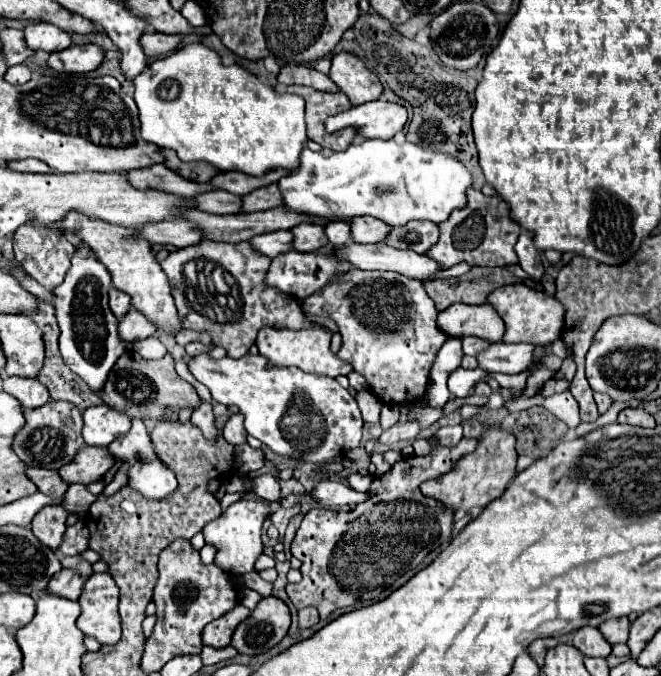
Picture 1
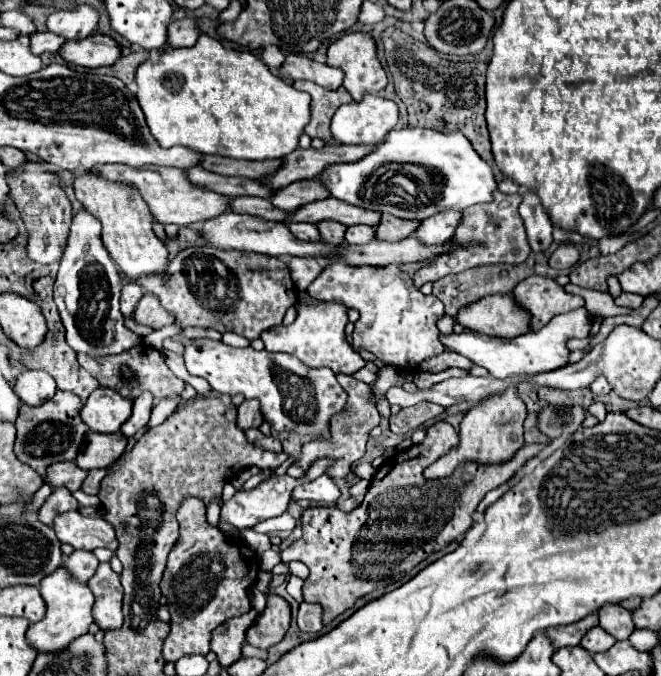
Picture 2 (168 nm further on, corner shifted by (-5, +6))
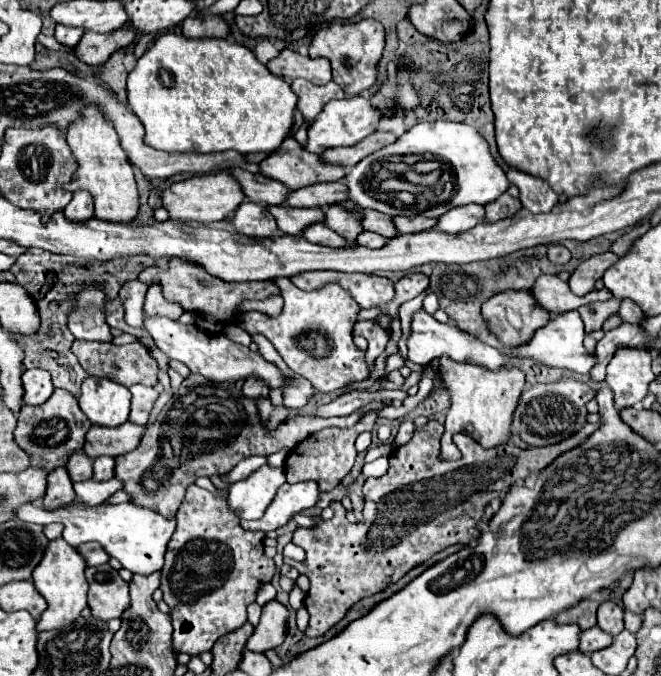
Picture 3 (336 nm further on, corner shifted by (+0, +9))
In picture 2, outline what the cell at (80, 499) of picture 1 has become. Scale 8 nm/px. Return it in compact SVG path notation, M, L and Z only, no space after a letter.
M96 469L96 471L88 471L88 477L82 483L82 491L90 493L90 495L98 495L100 491L100 481L106 477L106 469Z

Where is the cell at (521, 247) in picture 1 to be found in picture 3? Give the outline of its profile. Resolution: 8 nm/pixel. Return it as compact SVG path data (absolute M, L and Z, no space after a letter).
M509 168L507 178L519 188L519 200L529 212L549 212L559 202L559 196L541 178L535 178L517 168Z

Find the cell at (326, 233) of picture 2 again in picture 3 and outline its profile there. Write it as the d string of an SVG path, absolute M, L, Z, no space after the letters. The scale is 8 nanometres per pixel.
M331 206L331 208L327 208L327 224L325 226L339 232L347 240L355 240L363 232L361 216L363 216L361 212L351 212L347 208Z

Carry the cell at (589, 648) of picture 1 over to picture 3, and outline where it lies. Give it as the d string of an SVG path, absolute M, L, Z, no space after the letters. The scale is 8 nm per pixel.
M593 626L593 628L581 632L579 652L585 654L585 656L589 656L589 654L595 652L595 650L603 650L603 648L611 646L611 642L613 642L613 638L611 638L607 632L603 632L603 630L599 630L597 626Z

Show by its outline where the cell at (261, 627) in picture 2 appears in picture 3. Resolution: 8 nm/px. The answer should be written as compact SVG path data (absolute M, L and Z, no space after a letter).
M271 600L267 606L263 606L261 620L251 638L247 640L247 650L267 652L283 644L287 632L287 616L289 616L287 608L277 600Z

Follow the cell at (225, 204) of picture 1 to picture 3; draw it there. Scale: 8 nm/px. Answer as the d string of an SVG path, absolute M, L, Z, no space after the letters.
M287 204L283 206L269 206L271 216L275 218L279 230L285 234L301 234L307 226L323 222L325 212L321 208L291 208Z

